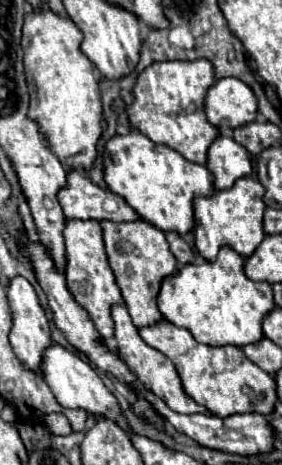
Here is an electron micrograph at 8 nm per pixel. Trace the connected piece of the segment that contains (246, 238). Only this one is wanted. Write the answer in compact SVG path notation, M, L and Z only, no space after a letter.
M242 177L234 183L234 187L226 191L216 191L212 197L198 197L194 201L194 237L196 249L206 261L214 261L220 247L230 247L242 257L250 257L256 247L266 237L264 233L264 193L266 189L254 177Z

